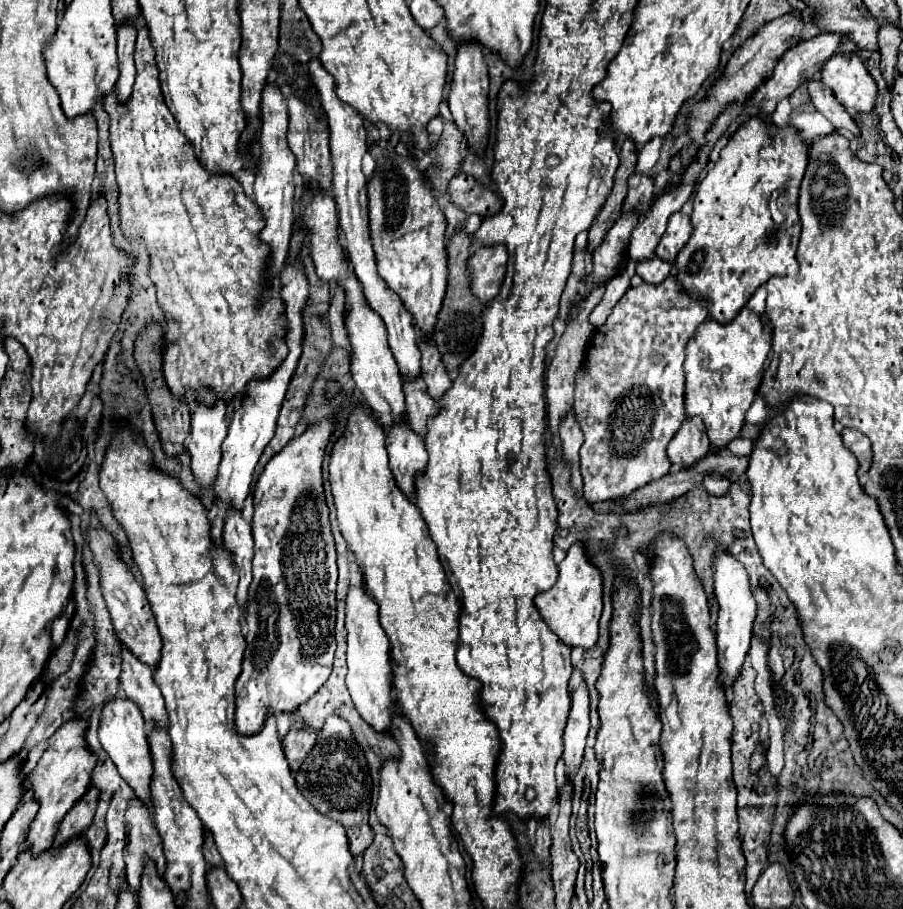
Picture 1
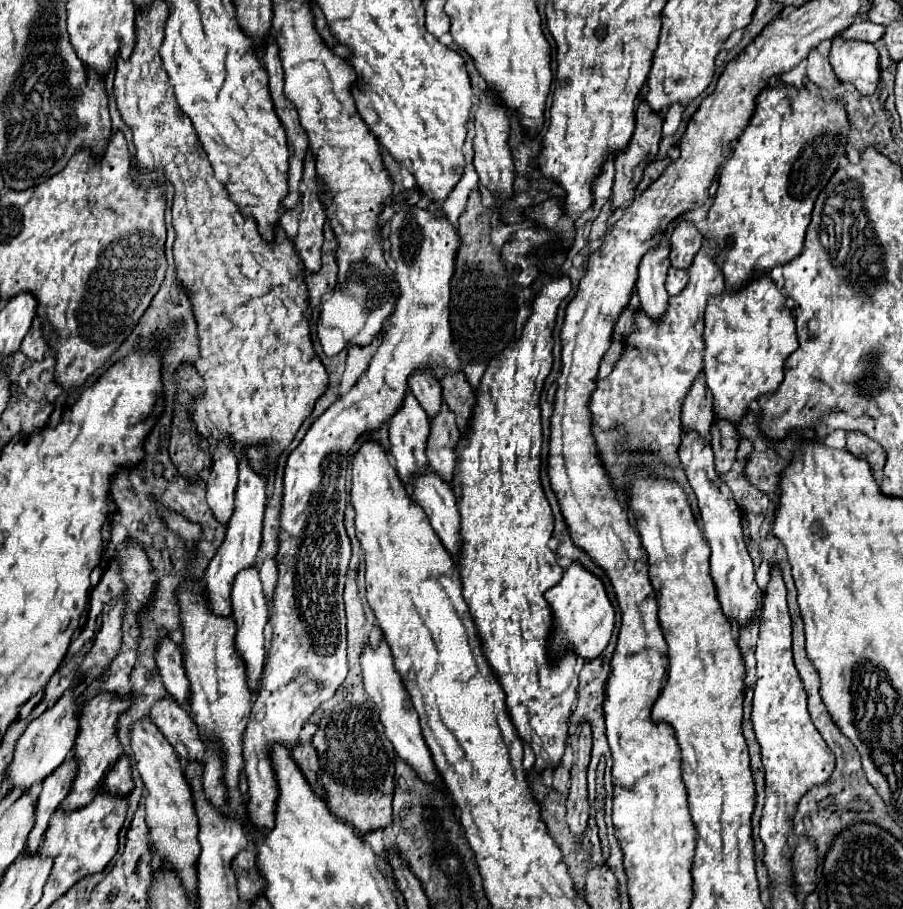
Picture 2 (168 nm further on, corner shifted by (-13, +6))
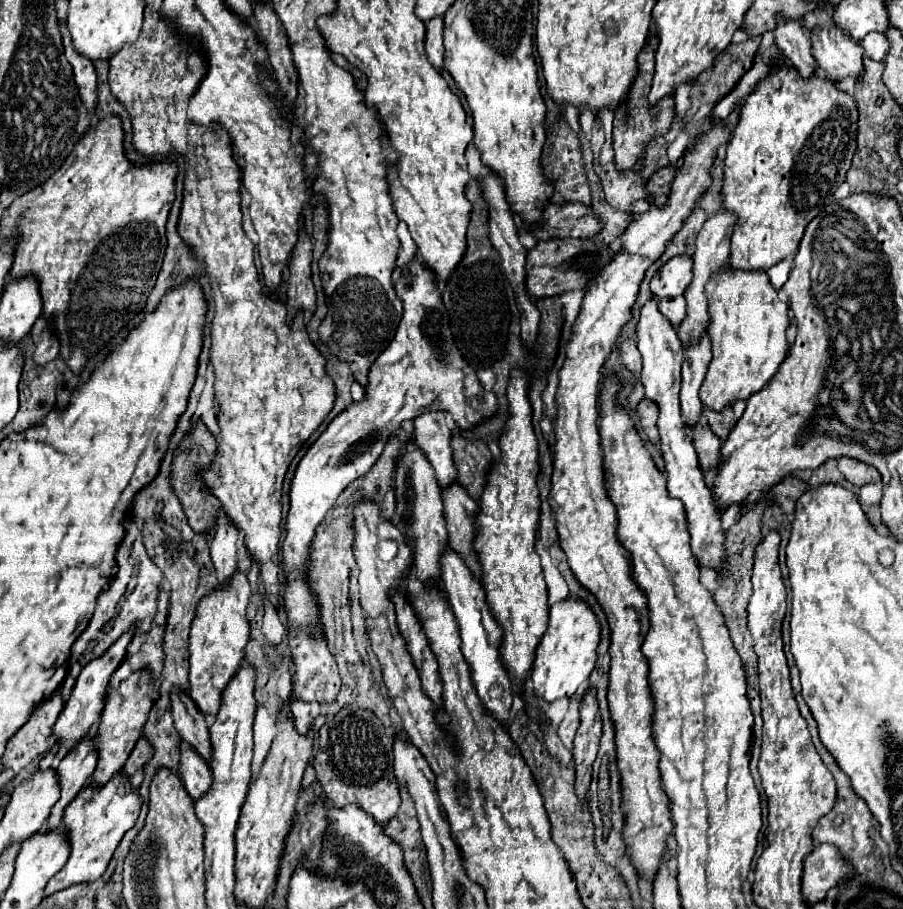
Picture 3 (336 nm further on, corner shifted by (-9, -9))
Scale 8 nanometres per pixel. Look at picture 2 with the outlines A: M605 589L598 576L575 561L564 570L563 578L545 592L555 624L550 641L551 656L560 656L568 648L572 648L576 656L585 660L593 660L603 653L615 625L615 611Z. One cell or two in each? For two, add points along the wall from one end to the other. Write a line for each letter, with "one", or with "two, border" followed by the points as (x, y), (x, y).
A: one

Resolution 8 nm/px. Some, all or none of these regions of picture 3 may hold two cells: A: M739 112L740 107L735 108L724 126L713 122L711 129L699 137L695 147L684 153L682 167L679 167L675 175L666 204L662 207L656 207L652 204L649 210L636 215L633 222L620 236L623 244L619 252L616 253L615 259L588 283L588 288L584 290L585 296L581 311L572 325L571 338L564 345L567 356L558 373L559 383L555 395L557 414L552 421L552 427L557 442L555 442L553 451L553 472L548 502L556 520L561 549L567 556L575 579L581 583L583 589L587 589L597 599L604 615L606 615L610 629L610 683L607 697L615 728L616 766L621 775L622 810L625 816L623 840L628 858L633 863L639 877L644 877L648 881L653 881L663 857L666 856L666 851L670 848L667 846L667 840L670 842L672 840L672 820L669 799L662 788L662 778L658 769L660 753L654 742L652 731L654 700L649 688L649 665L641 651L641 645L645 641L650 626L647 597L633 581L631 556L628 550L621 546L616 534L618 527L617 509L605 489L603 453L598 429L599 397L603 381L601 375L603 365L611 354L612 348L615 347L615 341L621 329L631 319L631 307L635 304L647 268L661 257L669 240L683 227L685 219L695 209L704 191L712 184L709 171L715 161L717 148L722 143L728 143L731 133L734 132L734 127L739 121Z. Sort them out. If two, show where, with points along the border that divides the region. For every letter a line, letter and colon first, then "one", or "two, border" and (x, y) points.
A: one

